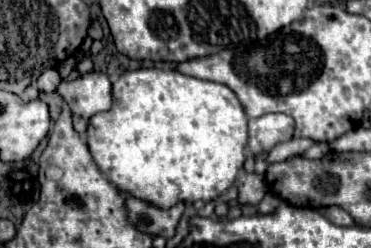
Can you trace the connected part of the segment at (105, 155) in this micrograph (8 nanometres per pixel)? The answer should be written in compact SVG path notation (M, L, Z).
M156 67L140 68L136 71L126 71L120 75L120 79L112 85L112 109L106 113L96 113L90 123L88 123L88 149L92 153L94 163L98 165L98 169L104 173L104 177L108 181L112 181L122 193L128 193L132 197L138 197L142 201L148 201L156 207L172 207L178 201L214 201L216 197L220 197L226 189L230 189L240 173L240 169L244 167L244 149L248 145L248 117L244 107L240 107L240 101L236 99L236 93L230 87L224 87L222 83L214 83L214 81L202 81L190 75L184 75L176 69L160 69Z

